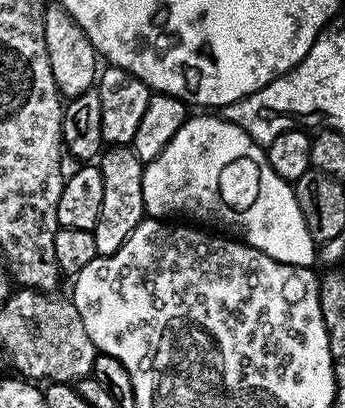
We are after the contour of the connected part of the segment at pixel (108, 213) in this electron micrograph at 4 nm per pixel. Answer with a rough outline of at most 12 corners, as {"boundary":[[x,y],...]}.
{"boundary":[[130,146],[98,157],[93,242],[112,256],[143,219],[144,165]]}

